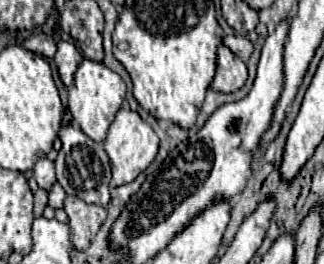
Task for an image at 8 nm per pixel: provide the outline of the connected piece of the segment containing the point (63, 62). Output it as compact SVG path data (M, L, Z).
M60 42L56 56L54 56L54 62L58 66L62 82L66 86L72 86L74 84L74 72L78 68L78 64L82 62L82 54L78 52L78 48L72 42Z

